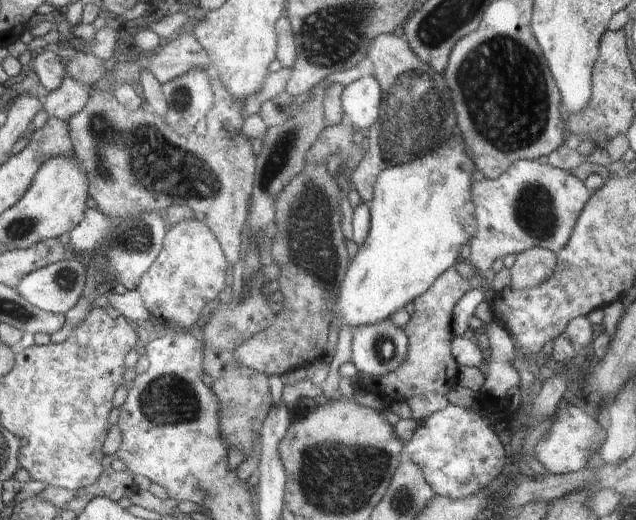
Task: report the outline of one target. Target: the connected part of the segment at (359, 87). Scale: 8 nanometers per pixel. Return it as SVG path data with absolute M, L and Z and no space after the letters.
M374 76L361 77L343 87L341 105L350 122L366 131L378 118L381 98L381 86Z

